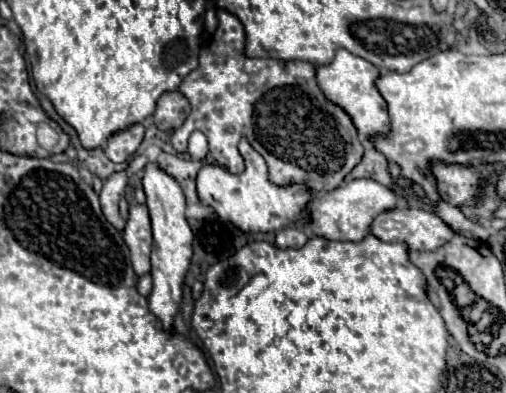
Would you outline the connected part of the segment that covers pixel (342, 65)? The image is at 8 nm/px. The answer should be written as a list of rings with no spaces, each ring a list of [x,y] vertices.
[[[337,50],[335,60],[325,66],[317,66],[317,82],[323,90],[323,94],[333,102],[339,104],[351,118],[355,128],[369,136],[369,138],[381,138],[389,134],[389,114],[387,114],[387,102],[379,94],[375,80],[381,76],[381,70],[367,62],[365,58],[359,58],[347,50]]]

